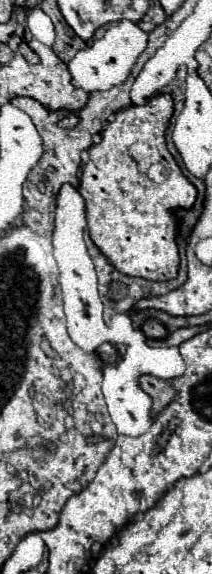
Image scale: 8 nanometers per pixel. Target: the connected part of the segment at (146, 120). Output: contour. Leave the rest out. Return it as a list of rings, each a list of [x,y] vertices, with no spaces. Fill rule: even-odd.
[[[158,94],[142,106],[128,106],[116,112],[110,122],[116,128],[108,128],[102,134],[100,144],[92,146],[90,160],[84,166],[78,192],[86,202],[86,220],[92,242],[108,258],[108,262],[126,276],[138,276],[146,280],[172,280],[178,274],[178,230],[180,224],[174,216],[174,208],[190,210],[196,202],[196,186],[182,174],[180,166],[166,148],[166,128],[174,112],[174,102],[170,94]]]

